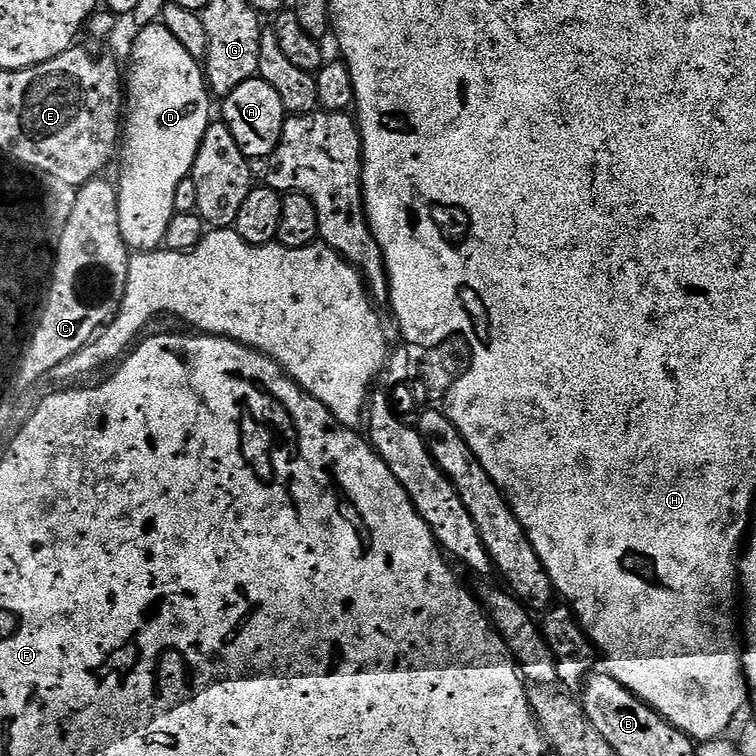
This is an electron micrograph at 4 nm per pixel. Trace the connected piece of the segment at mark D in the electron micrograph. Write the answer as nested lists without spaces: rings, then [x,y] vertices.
[[[161,23],[143,26],[136,33],[124,74],[126,99],[122,109],[122,147],[118,152],[120,181],[114,184],[120,239],[133,253],[155,252],[163,245],[166,226],[170,226],[170,218],[177,213],[178,182],[189,179],[200,142],[214,120],[214,100],[201,63]]]

